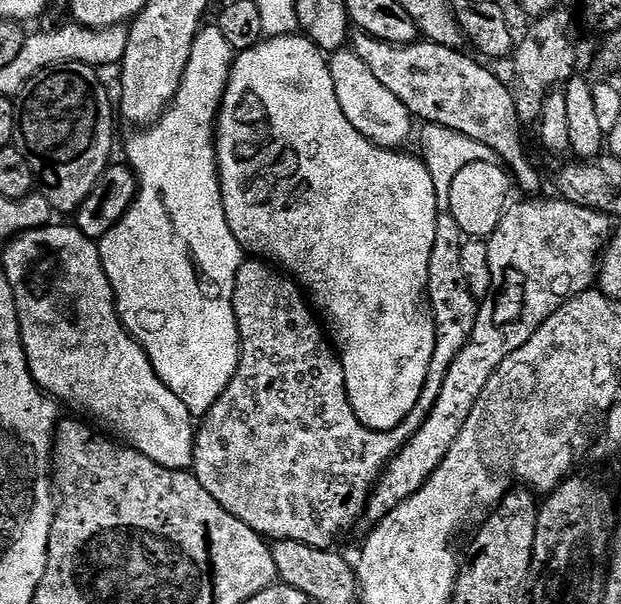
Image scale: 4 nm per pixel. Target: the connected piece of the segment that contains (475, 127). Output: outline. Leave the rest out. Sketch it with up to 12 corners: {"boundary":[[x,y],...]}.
{"boundary":[[349,48],[412,117],[491,148],[518,189],[543,180],[514,93],[460,49]]}

